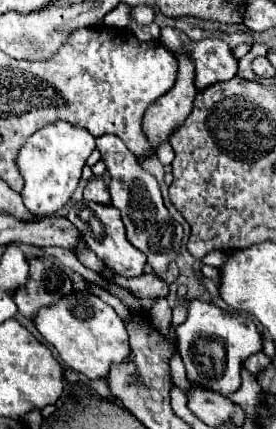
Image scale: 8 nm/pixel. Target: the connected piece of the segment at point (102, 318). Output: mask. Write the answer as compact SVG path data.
M74 289L72 295L60 299L60 303L52 303L52 307L40 307L34 315L34 325L40 335L58 349L62 361L84 373L90 379L106 379L112 363L122 363L130 353L128 333L122 319L116 311L100 301L92 293L84 293L82 289Z

